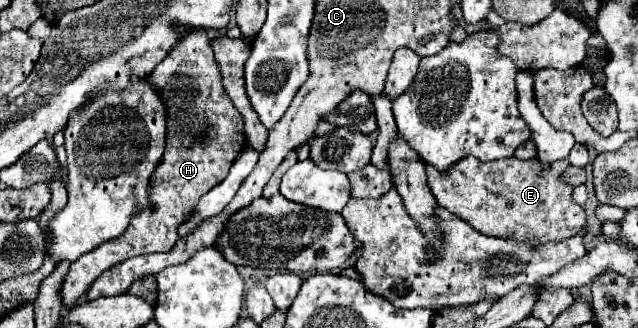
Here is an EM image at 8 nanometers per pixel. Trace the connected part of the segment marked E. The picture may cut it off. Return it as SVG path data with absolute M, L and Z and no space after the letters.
M513 156L493 160L493 162L479 162L477 158L463 158L447 174L439 174L437 170L431 170L431 166L427 166L427 182L439 206L461 216L475 230L487 236L529 240L535 244L549 242L549 240L561 242L561 240L575 236L577 230L581 230L585 224L585 210L571 200L573 188L561 180L561 174L567 166L569 162L565 160L565 162L555 162L555 166L551 166L549 170L539 170L539 162L517 160Z

